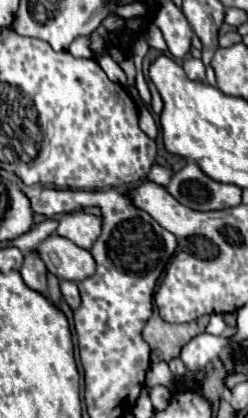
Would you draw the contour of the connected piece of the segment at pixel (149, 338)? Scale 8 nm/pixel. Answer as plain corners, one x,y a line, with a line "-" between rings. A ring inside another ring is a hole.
154,309
152,317
148,319
142,337
144,341
150,345
152,349
152,363
158,361
170,361
174,357
180,355
180,349
198,333
204,333
204,327
208,325
208,317
200,317
198,321
190,321
190,323
180,323
180,325
172,325
162,321
162,317
158,315
158,311

